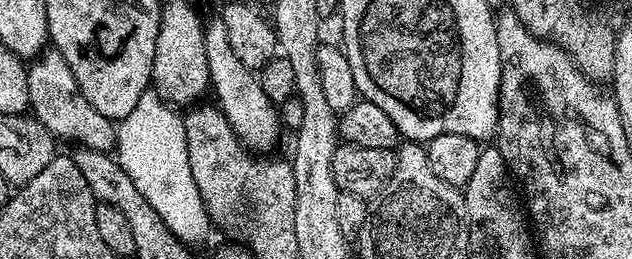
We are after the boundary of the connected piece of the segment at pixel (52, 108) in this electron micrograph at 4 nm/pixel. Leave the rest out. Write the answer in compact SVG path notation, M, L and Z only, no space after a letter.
M48 47L30 61L27 85L30 111L36 120L40 120L49 129L52 136L60 141L72 140L72 145L99 152L110 153L116 147L116 125L109 118L105 118L101 110L93 110L85 94L81 94L77 78L73 78L73 74L67 69L65 58L55 47Z

